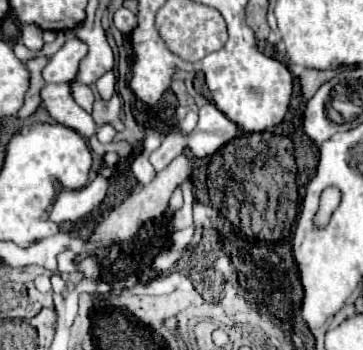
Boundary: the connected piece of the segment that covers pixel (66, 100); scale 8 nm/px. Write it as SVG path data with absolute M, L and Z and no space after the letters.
M70 82L46 84L40 92L40 98L42 98L44 110L48 110L48 114L56 122L60 122L68 128L74 128L76 132L80 132L86 138L90 138L96 132L96 124L94 124L92 116L74 102Z

